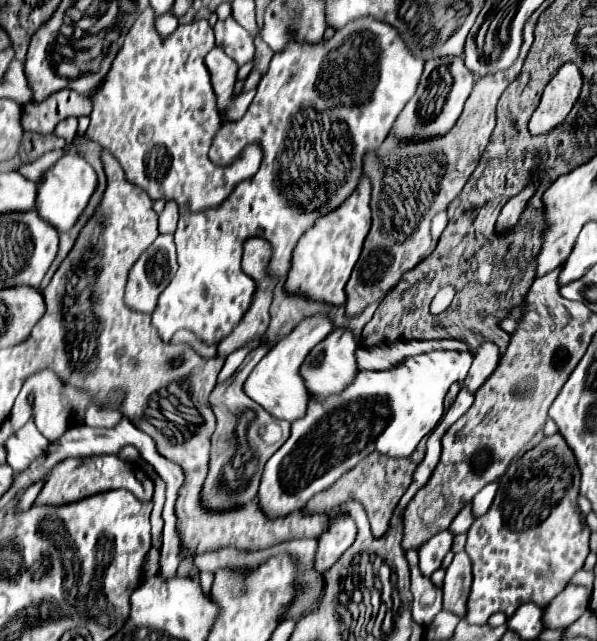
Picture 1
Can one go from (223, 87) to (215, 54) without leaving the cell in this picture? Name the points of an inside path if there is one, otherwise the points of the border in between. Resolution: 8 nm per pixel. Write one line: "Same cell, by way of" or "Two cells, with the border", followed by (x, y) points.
Same cell, by way of (227, 82), (224, 67)

